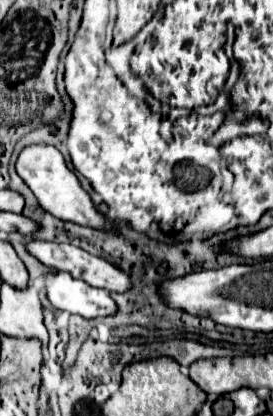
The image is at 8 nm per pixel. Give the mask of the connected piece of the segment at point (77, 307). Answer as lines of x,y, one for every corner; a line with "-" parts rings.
67,272
45,274
45,292
57,310
67,310
83,318
99,318
117,312
107,290
93,288
83,280
71,278

